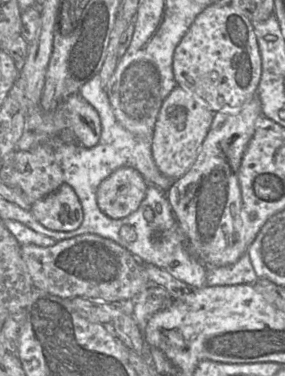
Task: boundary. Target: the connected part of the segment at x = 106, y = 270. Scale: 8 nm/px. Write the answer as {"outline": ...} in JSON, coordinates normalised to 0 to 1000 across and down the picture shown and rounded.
{"outline":[[[337,622],[274,625],[168,657],[77,652],[74,681],[116,763],[218,795],[291,790],[421,809],[467,801],[526,755],[498,697],[396,638]]]}

